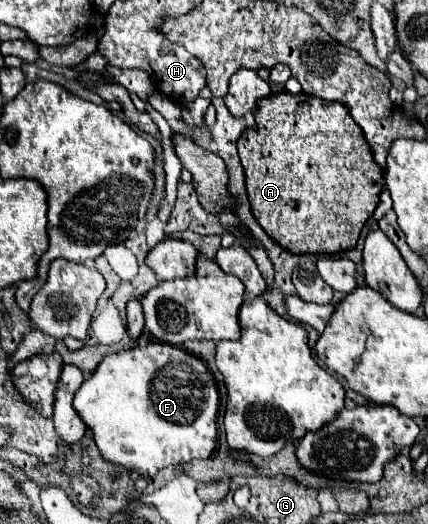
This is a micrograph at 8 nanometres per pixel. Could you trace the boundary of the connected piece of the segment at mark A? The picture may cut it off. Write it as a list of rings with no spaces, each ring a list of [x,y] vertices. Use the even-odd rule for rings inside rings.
[[[277,92],[277,94],[269,94],[267,98],[259,100],[257,104],[257,112],[255,112],[255,124],[251,128],[247,128],[239,140],[237,140],[237,150],[239,150],[239,158],[245,170],[245,188],[247,188],[247,196],[249,196],[249,204],[253,210],[253,216],[257,218],[259,226],[279,244],[283,246],[287,252],[291,254],[335,254],[341,250],[349,250],[355,248],[359,232],[363,228],[363,224],[367,222],[367,218],[373,214],[377,202],[379,202],[379,192],[383,190],[383,170],[379,168],[379,164],[373,160],[371,148],[361,132],[361,128],[357,126],[357,122],[351,118],[349,110],[339,104],[339,102],[325,102],[321,98],[313,98],[307,94],[287,94]]]

